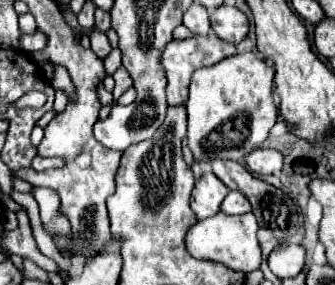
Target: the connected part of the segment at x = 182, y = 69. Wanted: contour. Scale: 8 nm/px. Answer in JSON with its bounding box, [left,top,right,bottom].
[162,32,236,106]

